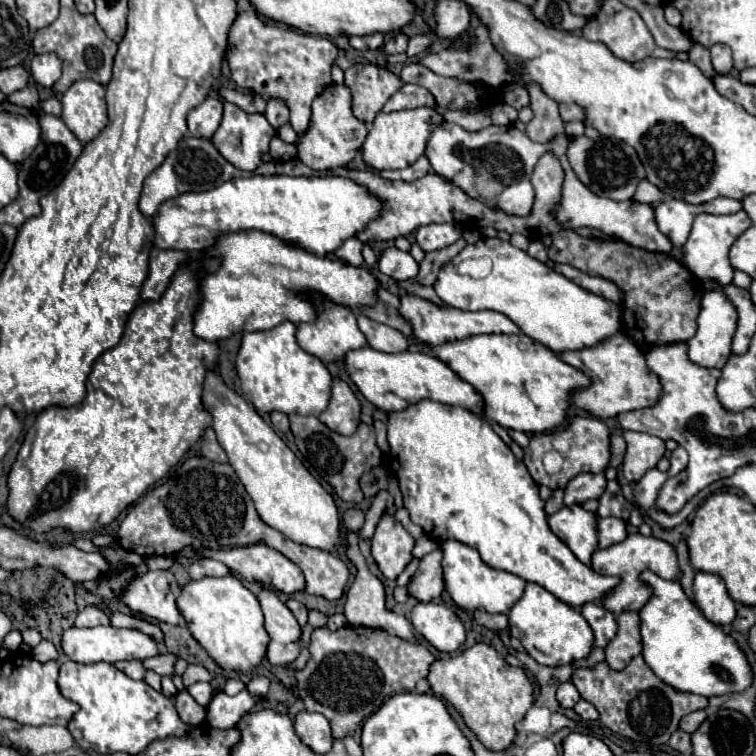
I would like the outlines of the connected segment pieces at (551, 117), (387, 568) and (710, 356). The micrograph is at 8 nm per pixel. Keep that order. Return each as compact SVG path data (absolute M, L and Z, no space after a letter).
M528 86L530 108L534 112L532 122L526 126L526 136L534 142L550 142L564 134L564 120L560 118L558 104L548 98L538 86Z
M384 514L372 536L372 558L376 560L384 578L394 580L412 560L414 538L402 528L394 516Z
M706 292L702 298L702 310L696 322L698 322L698 330L694 338L686 342L688 358L702 368L720 370L726 364L728 356L732 354L730 346L732 346L732 332L736 332L736 310L732 308L732 304L728 304L728 300L724 300L724 296L720 296L720 292Z

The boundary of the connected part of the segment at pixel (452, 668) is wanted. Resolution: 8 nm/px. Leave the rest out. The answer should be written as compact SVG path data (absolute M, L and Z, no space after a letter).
M474 644L462 654L434 660L428 674L430 688L456 708L466 726L488 750L504 750L516 738L516 722L534 702L534 690L522 668L510 666L492 646Z

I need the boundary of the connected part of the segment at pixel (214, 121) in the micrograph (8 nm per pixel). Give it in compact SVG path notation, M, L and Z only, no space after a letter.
M208 96L200 106L190 110L188 128L190 136L196 138L212 138L222 120L222 100Z

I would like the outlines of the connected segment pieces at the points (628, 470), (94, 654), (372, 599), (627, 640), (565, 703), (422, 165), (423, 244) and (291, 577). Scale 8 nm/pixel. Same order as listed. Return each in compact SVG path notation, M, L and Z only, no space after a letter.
M626 430L622 432L622 438L626 440L626 454L622 462L622 472L628 482L640 480L648 468L654 468L658 460L664 456L664 440L644 434L644 432L632 432Z
M94 626L94 628L68 628L62 634L62 650L74 662L92 664L92 662L120 662L120 660L144 660L158 654L158 644L142 634L140 630L126 630L114 626Z
M346 532L346 536L344 536L344 550L346 550L348 560L352 560L352 564L356 564L356 568L358 568L358 574L356 574L354 582L346 590L344 616L346 616L348 624L352 624L352 626L368 626L368 628L384 628L392 636L398 636L398 638L408 640L408 642L418 642L418 638L414 636L414 628L412 628L410 620L406 620L404 616L398 616L398 614L386 610L386 606L384 606L384 586L382 586L382 582L374 574L368 572L366 562L362 558L360 550L358 550L358 536L354 532Z
M622 612L616 616L618 632L604 648L606 662L614 670L624 670L632 656L642 652L640 648L640 618L638 612Z
M564 682L564 684L560 684L556 698L562 708L574 708L574 704L580 700L580 694L572 682Z
M420 156L414 164L410 164L408 168L402 170L382 170L380 176L386 180L402 180L402 182L414 182L422 176L426 176L430 172L430 164L424 156Z
M444 222L444 224L428 224L420 226L416 230L416 242L424 252L440 250L450 244L454 244L462 236L462 230L456 230L456 224Z
M266 544L220 548L218 550L204 549L202 554L206 558L214 558L214 560L224 562L232 572L244 576L250 582L254 580L254 582L260 582L262 586L272 586L272 588L278 588L278 590L282 590L286 594L304 590L304 574L302 574L302 570L292 560L288 560L284 554L280 554L274 548L268 548Z

